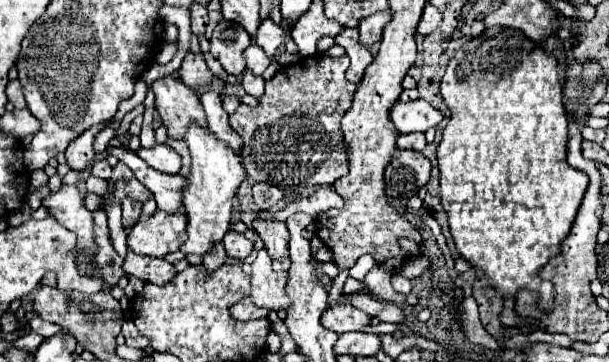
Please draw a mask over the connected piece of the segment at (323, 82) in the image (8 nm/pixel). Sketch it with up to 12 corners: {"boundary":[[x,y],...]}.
{"boundary":[[349,56],[279,70],[229,116],[249,178],[347,174]]}

